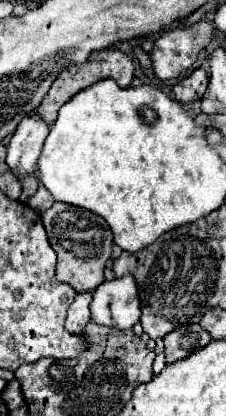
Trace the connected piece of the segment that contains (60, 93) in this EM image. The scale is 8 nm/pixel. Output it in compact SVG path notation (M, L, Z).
M111 47L111 49L103 49L103 51L93 51L93 53L89 55L87 63L77 65L77 67L67 67L65 71L61 71L61 75L55 79L55 83L53 83L51 89L49 89L49 93L45 95L43 103L41 103L39 109L35 109L35 111L51 125L53 119L57 117L59 107L61 107L63 103L67 103L67 99L71 99L71 97L73 97L75 93L79 93L81 89L85 89L85 87L89 87L89 85L101 81L101 79L107 79L107 77L115 79L119 87L129 87L131 81L133 81L133 73L135 73L135 63L133 63L125 53L121 53L119 49Z

